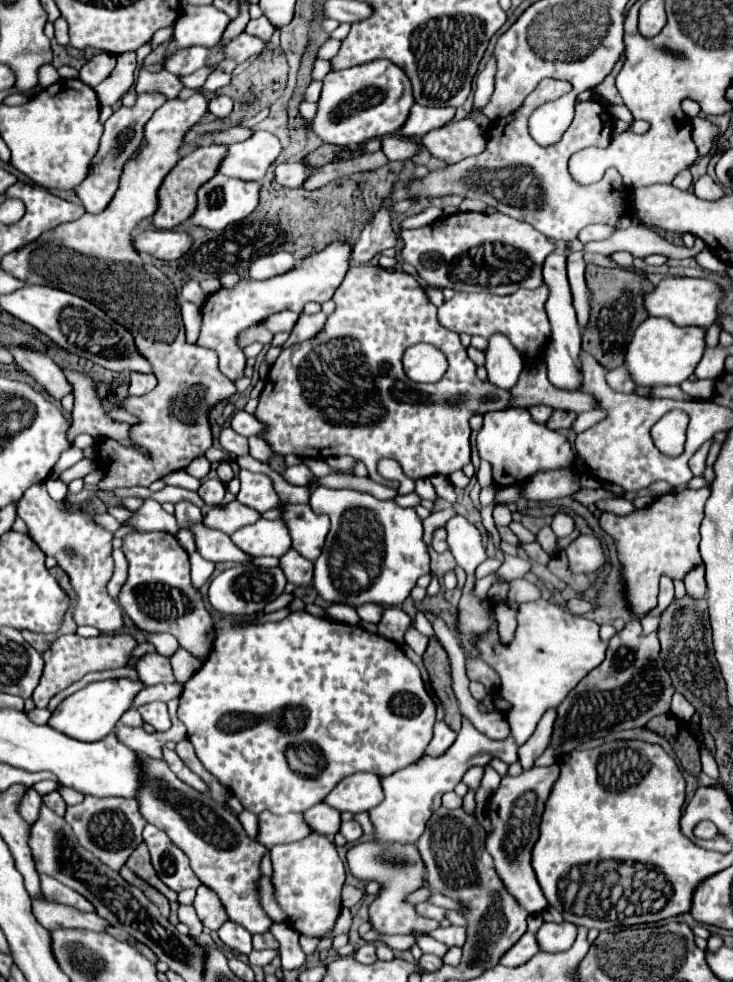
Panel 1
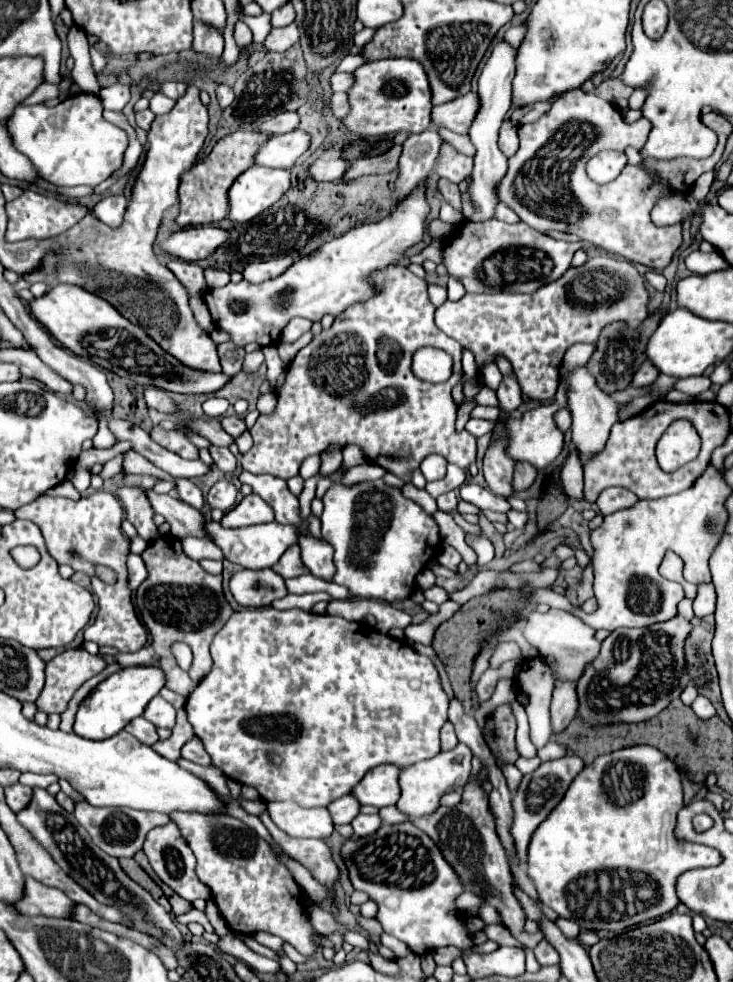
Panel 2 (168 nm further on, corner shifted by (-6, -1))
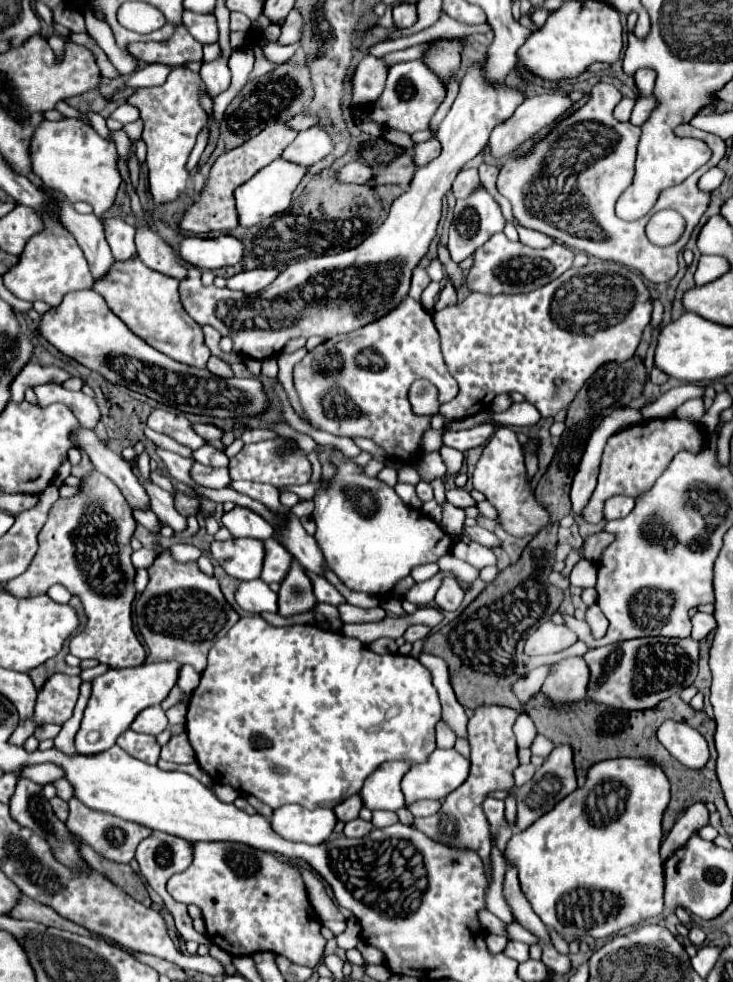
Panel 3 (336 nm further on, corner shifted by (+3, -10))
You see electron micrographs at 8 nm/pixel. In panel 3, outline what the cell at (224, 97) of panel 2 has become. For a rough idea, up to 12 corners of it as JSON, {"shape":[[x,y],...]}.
{"shape":[[219,39],[221,55],[203,63],[203,77],[211,97],[231,83],[229,39]]}

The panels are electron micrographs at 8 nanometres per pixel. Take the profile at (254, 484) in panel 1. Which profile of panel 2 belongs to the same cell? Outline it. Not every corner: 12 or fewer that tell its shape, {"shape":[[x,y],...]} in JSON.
{"shape":[[242,472],[242,484],[268,502],[276,522],[306,524],[298,516],[298,498],[272,474]]}

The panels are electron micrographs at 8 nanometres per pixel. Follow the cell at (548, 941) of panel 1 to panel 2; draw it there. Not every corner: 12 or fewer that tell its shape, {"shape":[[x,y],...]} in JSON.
{"shape":[[544,938],[534,948],[542,966],[558,964],[558,952]]}

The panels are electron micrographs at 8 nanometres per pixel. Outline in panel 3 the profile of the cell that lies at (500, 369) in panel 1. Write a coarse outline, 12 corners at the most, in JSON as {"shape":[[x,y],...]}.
{"shape":[[517,435],[483,447],[473,487],[513,537],[535,537],[549,513],[535,499]]}

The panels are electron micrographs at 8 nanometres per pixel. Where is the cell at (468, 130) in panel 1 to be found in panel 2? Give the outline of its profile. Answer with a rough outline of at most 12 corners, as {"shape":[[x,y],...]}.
{"shape":[[442,142],[434,172],[458,184],[472,172],[472,158]]}

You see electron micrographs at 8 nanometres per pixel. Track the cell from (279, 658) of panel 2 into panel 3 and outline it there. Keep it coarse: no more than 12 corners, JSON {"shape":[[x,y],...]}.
{"shape":[[241,617],[191,693],[197,763],[277,809],[423,763],[417,659]]}

